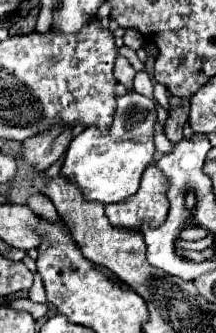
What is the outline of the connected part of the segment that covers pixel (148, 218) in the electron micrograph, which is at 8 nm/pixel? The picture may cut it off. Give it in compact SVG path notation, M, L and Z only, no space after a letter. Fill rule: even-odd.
M149 165L141 177L139 191L123 203L107 205L105 215L113 227L123 227L129 231L139 231L145 223L149 227L159 227L169 213L165 191L167 181L163 181L163 175Z

